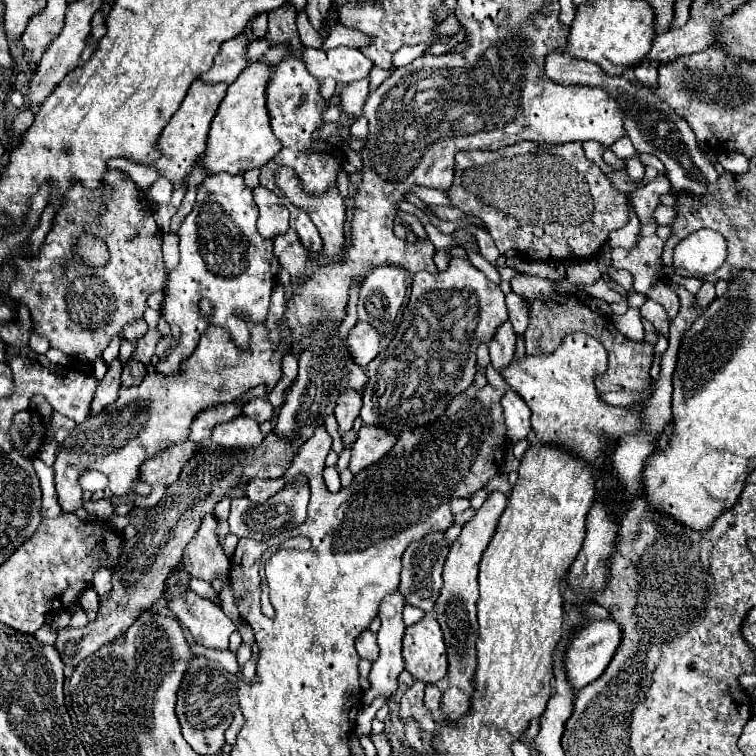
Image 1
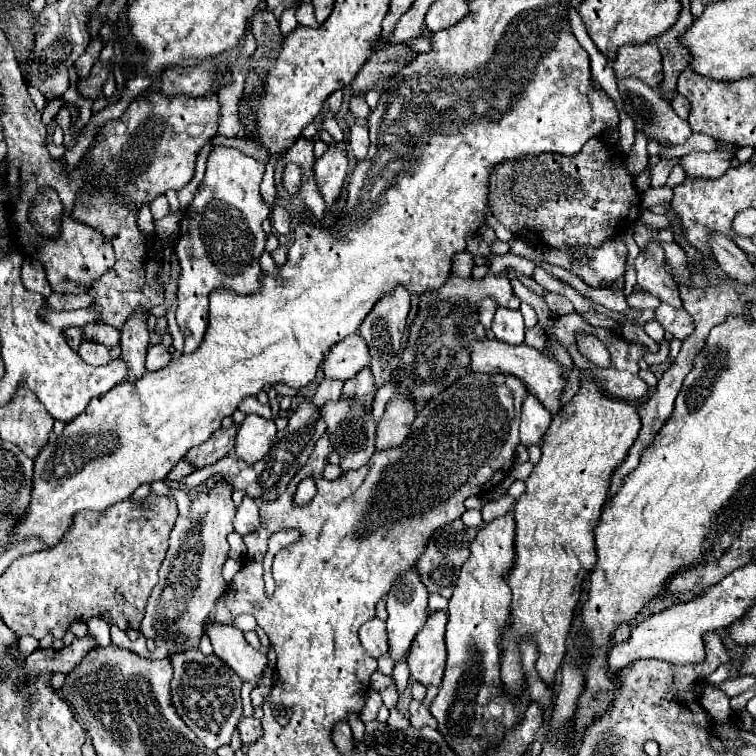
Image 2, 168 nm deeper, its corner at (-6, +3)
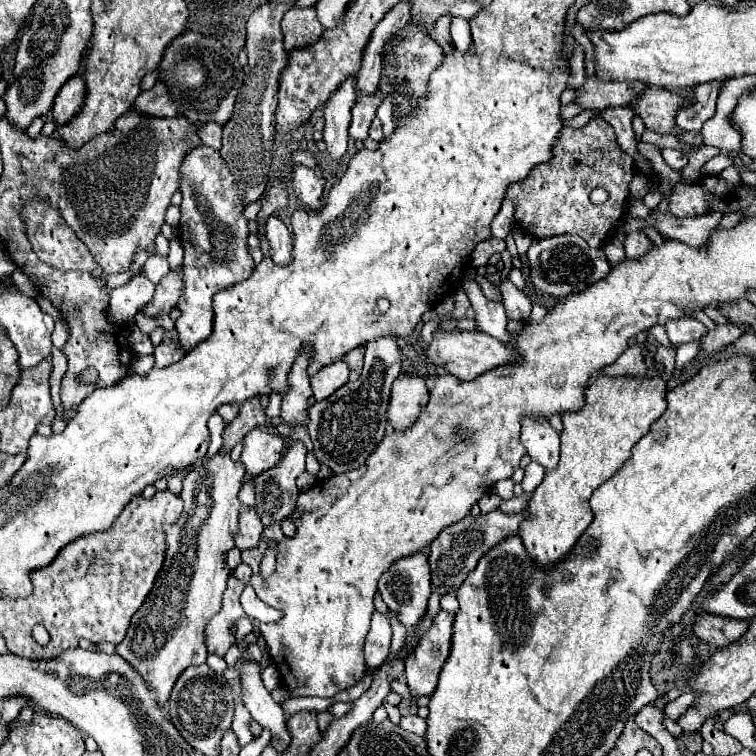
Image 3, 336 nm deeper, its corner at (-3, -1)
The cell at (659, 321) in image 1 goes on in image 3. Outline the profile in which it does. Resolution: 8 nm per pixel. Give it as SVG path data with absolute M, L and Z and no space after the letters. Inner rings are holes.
M694 318L670 320L664 328L666 328L666 334L674 346L680 346L680 344L692 342L692 340L700 340L706 334L706 328Z

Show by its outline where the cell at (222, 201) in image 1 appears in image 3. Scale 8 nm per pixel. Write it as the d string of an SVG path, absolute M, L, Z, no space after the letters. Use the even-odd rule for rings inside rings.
M210 146L192 148L182 162L180 172L182 218L180 242L184 246L184 290L178 300L182 316L176 320L180 344L192 350L212 332L212 296L228 286L250 278L254 262L248 254L248 220L242 216L244 202L238 198L234 174L228 170L220 152Z

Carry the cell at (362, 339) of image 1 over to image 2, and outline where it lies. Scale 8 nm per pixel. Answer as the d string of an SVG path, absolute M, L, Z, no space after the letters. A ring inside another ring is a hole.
M355 332L331 348L323 364L323 372L327 378L347 380L353 378L359 370L367 368L369 364L371 364L371 354L367 350L367 342L363 342L361 334Z

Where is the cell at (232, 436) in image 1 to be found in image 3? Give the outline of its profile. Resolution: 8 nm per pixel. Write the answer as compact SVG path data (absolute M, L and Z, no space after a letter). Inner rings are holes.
M252 430L244 438L244 450L242 450L242 464L246 468L248 476L258 476L264 470L270 470L280 462L284 450L284 442L280 436L266 434L262 430Z

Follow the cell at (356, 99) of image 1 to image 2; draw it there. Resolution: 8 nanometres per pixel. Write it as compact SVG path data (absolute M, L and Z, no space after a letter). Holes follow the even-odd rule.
M353 94L351 96L351 102L349 102L349 108L351 108L351 112L357 118L367 118L369 116L369 106L367 106L363 94Z

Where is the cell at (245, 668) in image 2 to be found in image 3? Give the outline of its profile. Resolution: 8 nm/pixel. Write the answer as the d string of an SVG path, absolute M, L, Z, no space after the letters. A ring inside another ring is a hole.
M242 660L238 664L240 664L240 670L242 670L242 700L244 700L244 706L248 708L248 712L252 714L252 718L260 726L270 730L270 734L272 734L270 744L274 746L274 750L284 752L290 744L290 734L288 734L286 716L284 716L282 706L276 704L272 700L272 696L266 692L262 678L260 678L260 666L256 662Z

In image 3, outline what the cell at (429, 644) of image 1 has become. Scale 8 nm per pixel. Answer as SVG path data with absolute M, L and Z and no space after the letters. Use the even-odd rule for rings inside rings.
M440 610L416 650L406 658L406 684L414 698L434 692L438 674L450 654L452 622L454 614Z

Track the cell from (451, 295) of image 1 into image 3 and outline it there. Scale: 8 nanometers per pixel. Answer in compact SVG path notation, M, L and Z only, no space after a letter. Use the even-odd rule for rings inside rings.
M502 280L500 284L500 292L502 292L502 304L504 310L508 314L510 320L518 320L518 322L526 322L530 316L530 308L532 308L532 300L520 292L510 280Z

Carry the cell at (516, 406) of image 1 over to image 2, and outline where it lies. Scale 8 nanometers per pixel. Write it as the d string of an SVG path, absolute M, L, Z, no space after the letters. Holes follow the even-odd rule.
M527 396L521 406L521 444L539 444L551 422L551 414L539 404L535 396Z

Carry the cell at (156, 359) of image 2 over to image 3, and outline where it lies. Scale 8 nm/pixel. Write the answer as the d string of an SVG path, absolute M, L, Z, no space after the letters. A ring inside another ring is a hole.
M176 330L166 332L162 344L156 346L156 350L154 350L154 358L156 358L156 364L154 364L154 366L156 366L156 368L166 368L166 366L170 366L180 354L186 354L186 352L184 352L184 348L180 346L180 342L178 342L178 338L176 338Z

